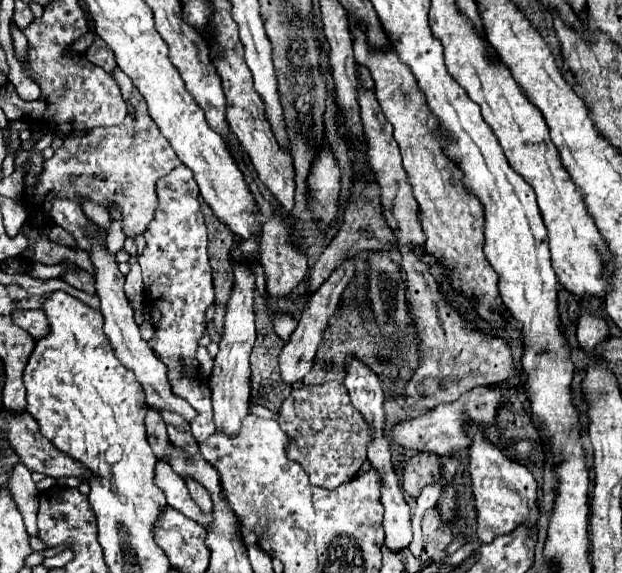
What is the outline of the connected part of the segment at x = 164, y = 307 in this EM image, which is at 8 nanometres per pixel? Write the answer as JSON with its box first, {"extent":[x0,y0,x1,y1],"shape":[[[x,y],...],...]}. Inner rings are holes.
{"extent":[138,165,216,443],"shape":[[[184,165],[176,167],[170,175],[166,175],[164,179],[158,181],[158,209],[154,219],[150,221],[150,225],[144,231],[144,239],[146,239],[146,247],[138,259],[140,267],[142,267],[142,279],[144,279],[144,289],[146,289],[146,303],[152,309],[160,311],[160,321],[156,323],[156,333],[154,337],[148,341],[150,349],[156,353],[156,357],[168,367],[168,377],[170,377],[170,385],[172,391],[176,395],[180,395],[182,399],[186,399],[196,411],[198,417],[190,423],[192,427],[192,435],[198,443],[206,441],[216,429],[214,429],[214,419],[212,419],[212,403],[210,403],[210,391],[204,385],[194,383],[190,377],[182,375],[182,367],[194,367],[196,361],[196,347],[200,337],[204,335],[204,311],[206,307],[214,301],[214,287],[212,287],[212,269],[208,263],[208,253],[206,253],[206,225],[204,225],[204,217],[200,211],[200,203],[198,203],[198,185],[190,173],[190,169],[186,169]]]}

